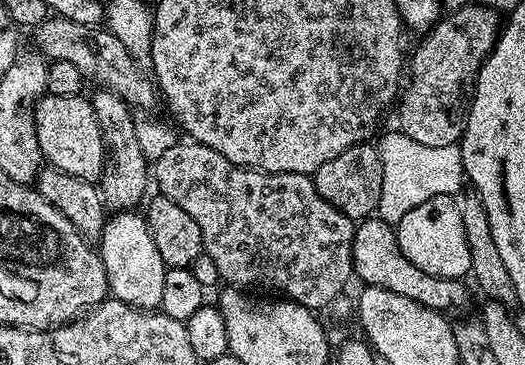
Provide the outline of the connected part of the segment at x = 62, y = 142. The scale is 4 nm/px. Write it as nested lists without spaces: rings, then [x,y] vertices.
[[[44,95],[37,101],[33,110],[33,121],[37,127],[37,138],[42,157],[52,167],[94,182],[100,181],[105,165],[105,143],[95,118],[92,103],[84,95],[51,96]]]

